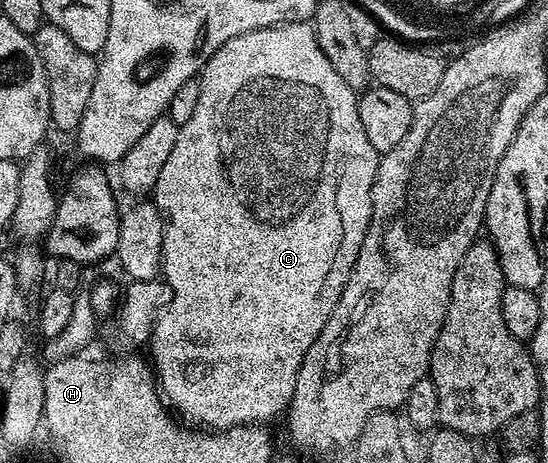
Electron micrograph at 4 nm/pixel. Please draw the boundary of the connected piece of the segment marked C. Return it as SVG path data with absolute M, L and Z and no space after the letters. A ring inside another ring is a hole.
M310 23L279 24L276 28L237 34L237 38L229 38L229 42L216 50L197 79L197 107L193 109L189 122L179 125L177 142L153 189L153 203L162 213L163 219L161 276L171 287L171 300L151 332L149 363L158 391L176 417L207 430L241 428L248 424L262 425L267 422L263 420L271 419L279 411L280 415L290 405L301 362L305 362L309 346L317 342L317 334L325 330L325 322L329 322L329 314L333 314L333 306L337 306L341 290L345 290L345 282L349 282L349 274L357 262L357 254L369 230L371 191L381 154L373 150L373 145L365 134L365 126L361 126L359 96L349 86L345 86L341 74L333 70L333 62L325 58Z

